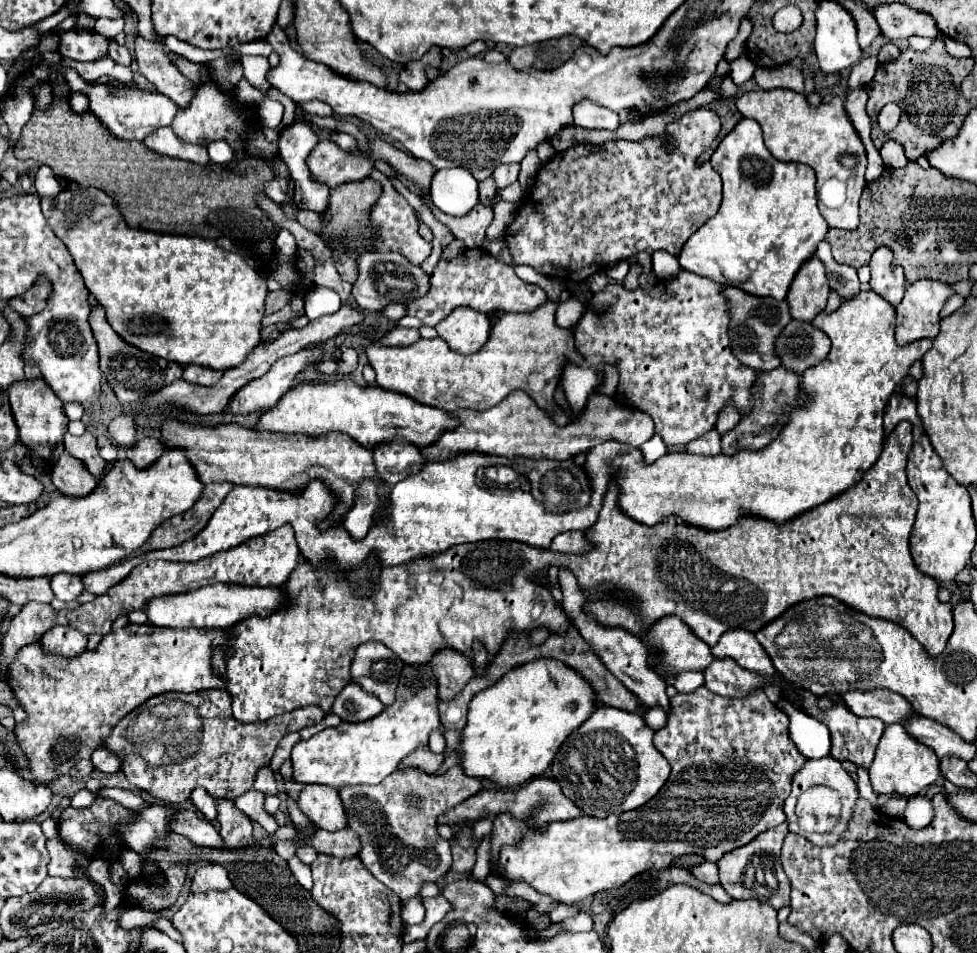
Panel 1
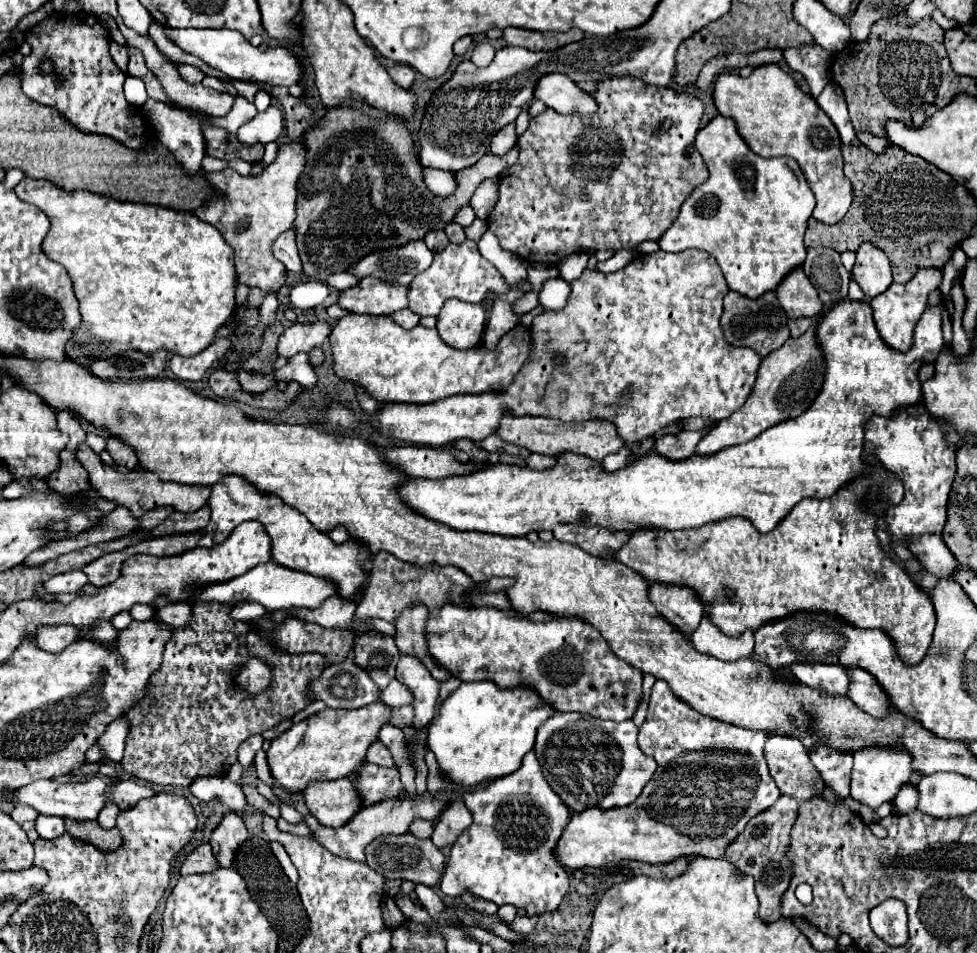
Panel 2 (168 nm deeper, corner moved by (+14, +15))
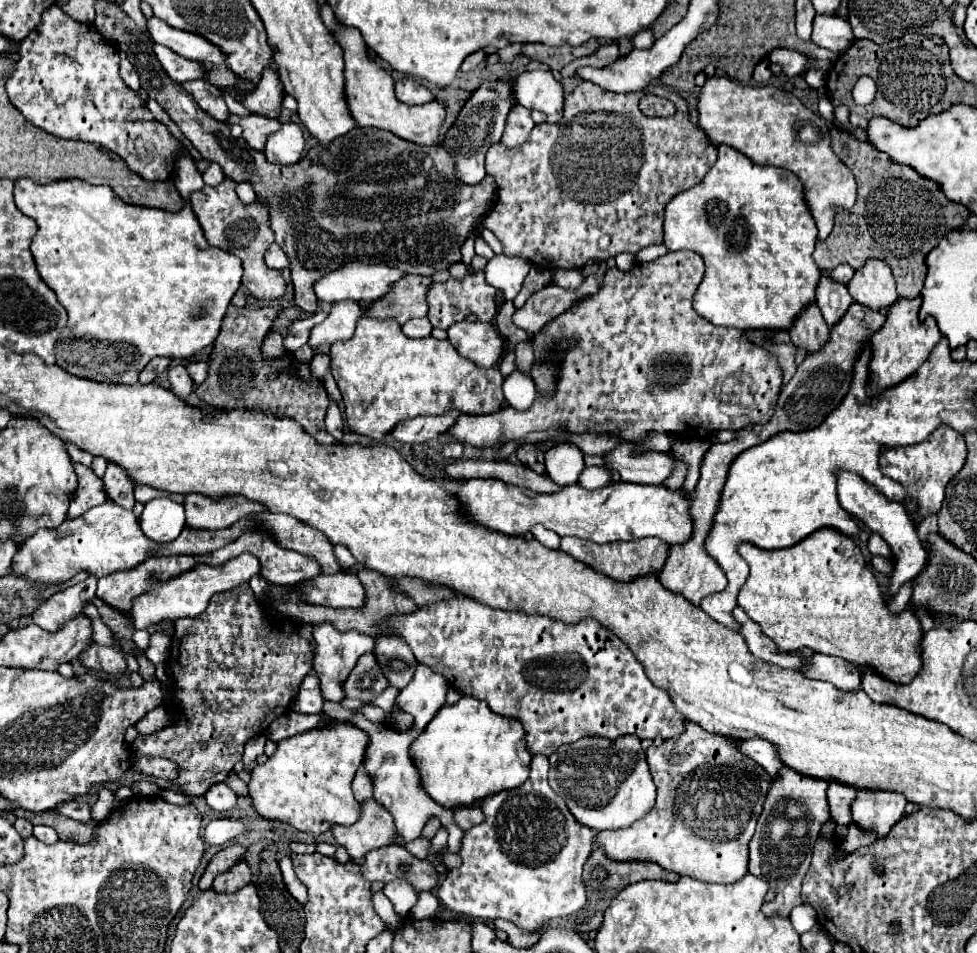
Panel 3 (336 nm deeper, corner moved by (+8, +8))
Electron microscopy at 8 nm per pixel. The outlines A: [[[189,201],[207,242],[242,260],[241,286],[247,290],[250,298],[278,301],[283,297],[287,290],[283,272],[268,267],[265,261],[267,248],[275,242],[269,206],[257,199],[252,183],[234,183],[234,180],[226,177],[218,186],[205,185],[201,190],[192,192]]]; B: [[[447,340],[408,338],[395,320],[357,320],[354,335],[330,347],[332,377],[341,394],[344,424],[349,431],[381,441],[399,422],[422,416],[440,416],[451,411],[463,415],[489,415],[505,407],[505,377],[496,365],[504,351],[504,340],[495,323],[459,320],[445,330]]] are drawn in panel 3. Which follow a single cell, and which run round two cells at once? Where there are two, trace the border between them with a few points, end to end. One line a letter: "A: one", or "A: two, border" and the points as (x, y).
A: two, border (237, 183), (235, 191), (243, 201), (250, 202), (256, 199)
B: two, border (448, 339), (461, 355), (476, 364), (482, 367), (495, 366)

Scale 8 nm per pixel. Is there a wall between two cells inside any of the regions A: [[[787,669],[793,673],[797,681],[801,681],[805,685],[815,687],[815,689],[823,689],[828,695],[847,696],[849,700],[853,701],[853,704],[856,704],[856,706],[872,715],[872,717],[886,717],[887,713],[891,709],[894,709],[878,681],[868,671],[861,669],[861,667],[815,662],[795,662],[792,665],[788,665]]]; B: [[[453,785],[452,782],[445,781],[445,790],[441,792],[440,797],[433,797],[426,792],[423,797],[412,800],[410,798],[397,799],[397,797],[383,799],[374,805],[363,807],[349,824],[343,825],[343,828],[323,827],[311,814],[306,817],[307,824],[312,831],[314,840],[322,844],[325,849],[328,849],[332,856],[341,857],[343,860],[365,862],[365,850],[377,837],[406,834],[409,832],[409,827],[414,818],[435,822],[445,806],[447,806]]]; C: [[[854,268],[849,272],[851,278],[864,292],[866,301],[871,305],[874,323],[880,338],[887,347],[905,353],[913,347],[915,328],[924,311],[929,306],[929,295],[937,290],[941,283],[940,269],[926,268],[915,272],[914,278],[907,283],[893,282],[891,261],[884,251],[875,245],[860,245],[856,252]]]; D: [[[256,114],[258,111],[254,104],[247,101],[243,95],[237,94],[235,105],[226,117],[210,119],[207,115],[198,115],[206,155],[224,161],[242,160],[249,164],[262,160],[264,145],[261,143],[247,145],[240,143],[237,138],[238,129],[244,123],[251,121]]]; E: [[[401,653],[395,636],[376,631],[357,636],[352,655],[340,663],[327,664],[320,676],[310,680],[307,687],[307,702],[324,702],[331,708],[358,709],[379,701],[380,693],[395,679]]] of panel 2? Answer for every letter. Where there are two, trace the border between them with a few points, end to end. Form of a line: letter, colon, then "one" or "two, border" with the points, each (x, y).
A: two, border (845, 666), (848, 678), (847, 695)
B: one
C: two, border (893, 282), (887, 289), (868, 301)
D: two, border (209, 119), (230, 133), (236, 134)
E: two, border (352, 655), (353, 660), (375, 682), (380, 692)

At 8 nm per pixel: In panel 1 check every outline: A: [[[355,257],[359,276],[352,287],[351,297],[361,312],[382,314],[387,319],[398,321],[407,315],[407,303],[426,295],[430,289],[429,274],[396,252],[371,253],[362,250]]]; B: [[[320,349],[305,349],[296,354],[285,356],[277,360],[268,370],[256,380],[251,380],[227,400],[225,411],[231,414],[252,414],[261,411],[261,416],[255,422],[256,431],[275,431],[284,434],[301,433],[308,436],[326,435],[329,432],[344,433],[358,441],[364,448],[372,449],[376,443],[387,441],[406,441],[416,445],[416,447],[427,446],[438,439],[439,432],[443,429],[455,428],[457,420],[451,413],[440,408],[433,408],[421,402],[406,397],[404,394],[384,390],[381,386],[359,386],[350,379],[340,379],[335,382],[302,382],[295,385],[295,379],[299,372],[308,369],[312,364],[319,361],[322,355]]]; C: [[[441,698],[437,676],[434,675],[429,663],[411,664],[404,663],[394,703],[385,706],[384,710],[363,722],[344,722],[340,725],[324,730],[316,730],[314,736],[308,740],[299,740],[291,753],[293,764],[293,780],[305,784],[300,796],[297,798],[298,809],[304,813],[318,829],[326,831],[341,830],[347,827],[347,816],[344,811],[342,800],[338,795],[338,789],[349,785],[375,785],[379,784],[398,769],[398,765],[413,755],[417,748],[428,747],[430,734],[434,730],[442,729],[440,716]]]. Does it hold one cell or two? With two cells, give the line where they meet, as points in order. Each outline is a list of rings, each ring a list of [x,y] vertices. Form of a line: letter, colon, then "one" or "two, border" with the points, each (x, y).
A: two, border (406, 305), (403, 303), (390, 303), (380, 312)
B: two, border (294, 385), (272, 407), (262, 412)
C: two, border (305, 784), (320, 783), (330, 785), (337, 790)

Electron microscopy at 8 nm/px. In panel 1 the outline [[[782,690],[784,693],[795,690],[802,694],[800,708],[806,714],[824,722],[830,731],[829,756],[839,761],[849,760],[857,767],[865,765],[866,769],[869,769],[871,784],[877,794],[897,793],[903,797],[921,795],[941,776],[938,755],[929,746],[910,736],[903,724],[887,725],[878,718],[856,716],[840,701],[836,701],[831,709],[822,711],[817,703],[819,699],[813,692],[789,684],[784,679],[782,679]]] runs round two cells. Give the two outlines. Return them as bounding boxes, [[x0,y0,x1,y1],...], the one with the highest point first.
[[782,679,887,769],[869,724,941,797]]

